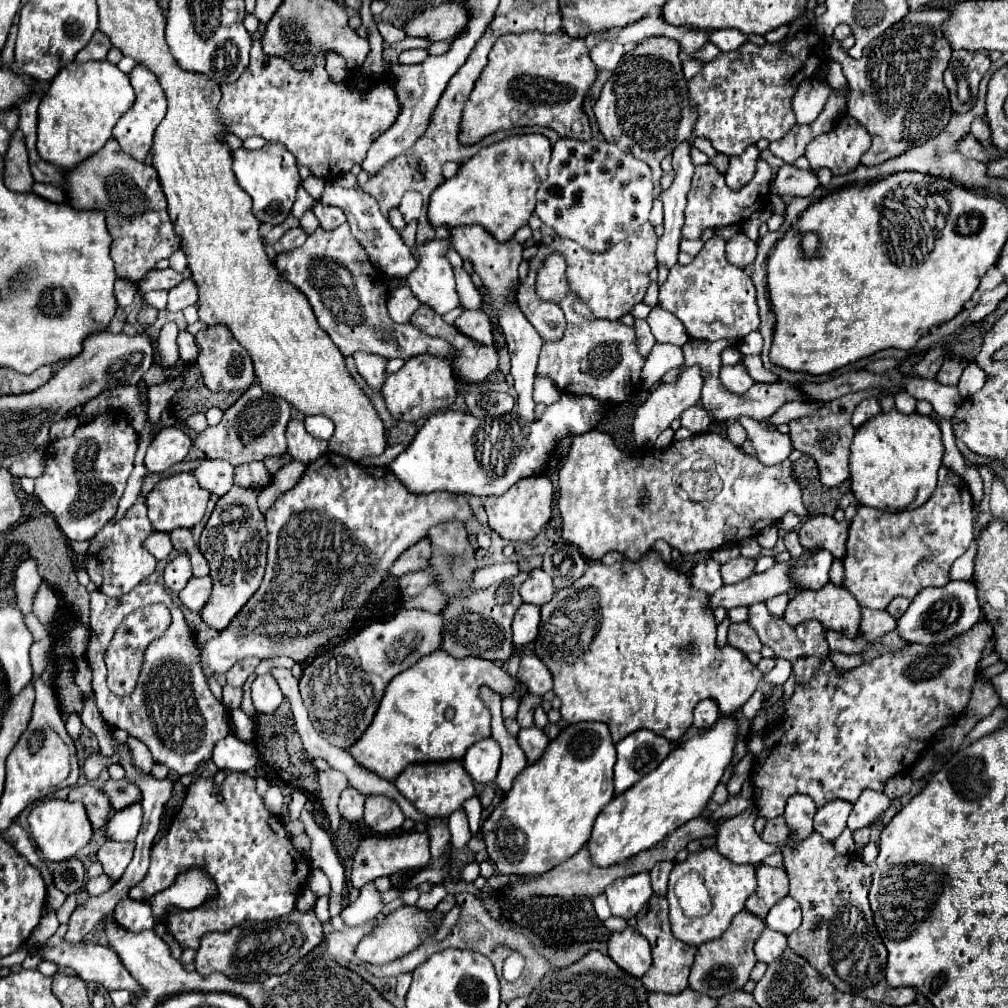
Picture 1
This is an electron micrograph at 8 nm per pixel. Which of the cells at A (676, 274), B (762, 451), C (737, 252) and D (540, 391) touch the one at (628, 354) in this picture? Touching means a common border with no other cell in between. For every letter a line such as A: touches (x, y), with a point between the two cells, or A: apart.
A: apart
B: apart
C: apart
D: touches (552, 380)

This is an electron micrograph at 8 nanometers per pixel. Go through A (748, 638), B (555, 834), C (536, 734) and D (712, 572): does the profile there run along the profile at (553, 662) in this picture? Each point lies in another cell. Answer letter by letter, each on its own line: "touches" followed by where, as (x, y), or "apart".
A: touches (737, 648)
B: touches (599, 721)
C: apart
D: touches (696, 588)

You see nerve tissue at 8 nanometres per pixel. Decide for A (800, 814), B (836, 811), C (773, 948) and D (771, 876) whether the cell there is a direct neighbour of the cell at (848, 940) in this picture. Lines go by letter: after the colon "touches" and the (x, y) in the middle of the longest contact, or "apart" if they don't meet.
A: touches (802, 839)
B: touches (822, 835)
C: touches (787, 941)
D: touches (787, 879)

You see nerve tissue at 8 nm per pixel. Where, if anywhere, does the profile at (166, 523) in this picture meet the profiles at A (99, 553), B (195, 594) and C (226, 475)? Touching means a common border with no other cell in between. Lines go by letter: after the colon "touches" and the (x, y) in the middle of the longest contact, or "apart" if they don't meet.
A: touches (147, 514)
B: apart
C: touches (199, 484)

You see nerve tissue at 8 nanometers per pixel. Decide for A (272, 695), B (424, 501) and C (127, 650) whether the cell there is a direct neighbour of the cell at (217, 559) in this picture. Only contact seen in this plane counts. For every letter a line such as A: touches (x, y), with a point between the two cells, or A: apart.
A: apart
B: touches (262, 577)
C: apart

